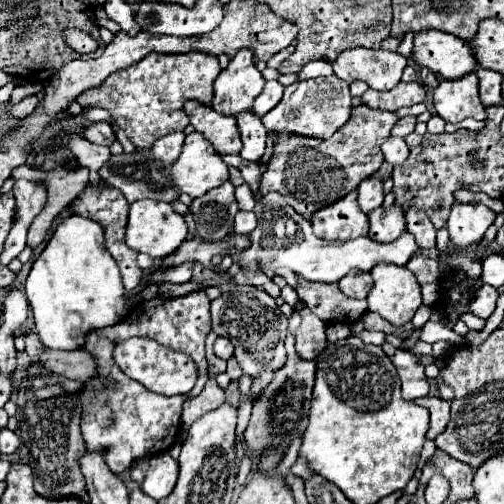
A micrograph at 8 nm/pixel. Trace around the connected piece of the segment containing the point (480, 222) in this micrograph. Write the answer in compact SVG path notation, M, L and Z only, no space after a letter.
M453 204L447 230L451 238L451 246L459 252L473 248L485 234L485 230L493 224L495 212L483 204Z

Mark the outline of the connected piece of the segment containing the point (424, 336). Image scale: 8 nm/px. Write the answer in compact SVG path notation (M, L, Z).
M429 320L422 328L419 339L421 341L434 344L439 340L444 340L450 344L464 344L465 338L456 334L452 329L445 326L441 321Z

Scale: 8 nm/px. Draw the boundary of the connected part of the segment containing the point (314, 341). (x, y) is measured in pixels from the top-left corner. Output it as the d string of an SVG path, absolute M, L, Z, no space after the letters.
M303 300L295 304L295 310L303 318L301 326L295 332L295 350L301 358L313 360L327 344L325 322L319 320L315 314L311 314L311 310L307 310L307 304Z

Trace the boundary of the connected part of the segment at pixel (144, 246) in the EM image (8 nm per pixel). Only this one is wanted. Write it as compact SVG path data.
M139 200L139 202L131 204L125 242L135 252L149 254L151 258L165 258L171 252L175 252L185 238L187 238L187 224L183 220L183 216L177 214L167 202Z

